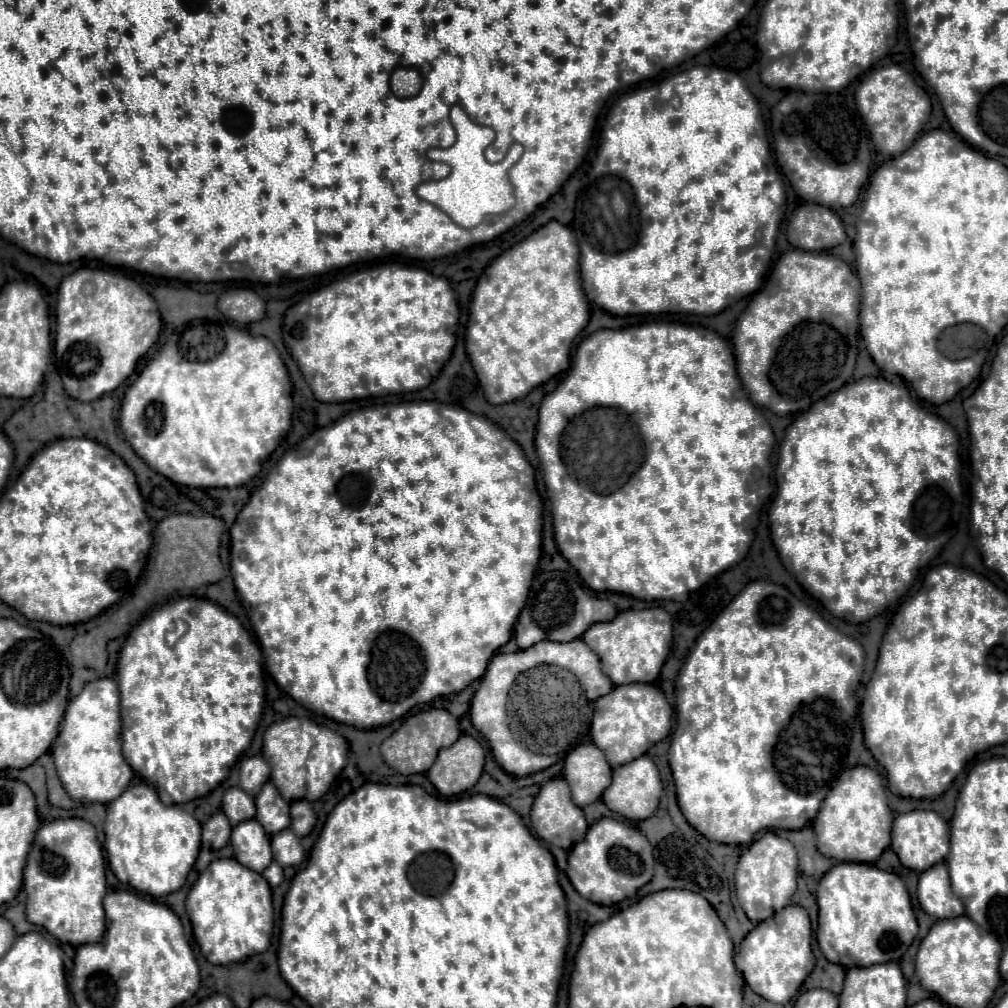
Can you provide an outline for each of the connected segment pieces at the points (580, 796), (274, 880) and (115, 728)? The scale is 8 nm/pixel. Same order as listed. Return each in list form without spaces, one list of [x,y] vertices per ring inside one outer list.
[[[578,745],[564,761],[564,777],[572,789],[574,803],[586,807],[598,801],[612,781],[612,769],[604,753],[594,745]]]
[[[272,861],[270,867],[268,867],[262,875],[268,879],[270,887],[278,887],[278,885],[282,883],[282,867],[280,867],[276,861]]]
[[[116,679],[90,681],[66,707],[60,733],[52,745],[52,757],[66,793],[82,803],[110,803],[122,793],[134,771],[122,755],[120,693]]]

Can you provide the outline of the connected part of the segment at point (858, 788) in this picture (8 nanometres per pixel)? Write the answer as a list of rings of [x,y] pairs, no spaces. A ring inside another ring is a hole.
[[[852,767],[842,773],[834,789],[830,789],[818,817],[814,819],[818,851],[836,861],[874,863],[890,845],[892,821],[894,815],[888,807],[882,777],[870,767]]]

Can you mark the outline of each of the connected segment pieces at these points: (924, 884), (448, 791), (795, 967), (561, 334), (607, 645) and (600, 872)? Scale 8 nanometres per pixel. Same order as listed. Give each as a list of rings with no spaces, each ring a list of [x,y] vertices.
[[[944,863],[920,873],[918,901],[922,909],[934,919],[952,919],[964,915],[964,905],[952,893],[948,867]]]
[[[462,735],[452,747],[440,749],[428,779],[440,795],[452,797],[476,785],[484,767],[484,749],[470,737]]]
[[[788,905],[786,909],[774,913],[770,921],[762,921],[752,929],[740,947],[740,953],[734,957],[736,969],[744,975],[750,989],[772,1001],[786,1005],[802,987],[804,979],[814,969],[814,957],[810,951],[810,919],[804,907]]]
[[[550,221],[522,243],[514,247],[514,265],[510,265],[510,249],[496,257],[480,275],[472,293],[470,321],[466,328],[466,351],[476,377],[490,403],[508,403],[526,397],[534,387],[546,383],[570,367],[570,349],[576,335],[588,325],[591,310],[582,291],[578,269],[578,243],[574,233]]]
[[[662,607],[642,611],[622,611],[608,623],[594,623],[582,637],[586,645],[600,657],[602,671],[614,685],[653,683],[660,677],[672,643],[672,617]]]
[[[604,817],[594,823],[586,837],[574,845],[568,853],[568,869],[574,889],[588,901],[596,905],[614,905],[626,897],[634,897],[636,891],[646,885],[654,875],[654,855],[648,839],[634,827]]]

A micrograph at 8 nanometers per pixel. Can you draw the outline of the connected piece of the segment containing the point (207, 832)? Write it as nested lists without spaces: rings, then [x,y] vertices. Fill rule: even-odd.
[[[214,813],[202,825],[202,847],[204,849],[222,849],[230,839],[230,821],[226,821],[224,813]]]

